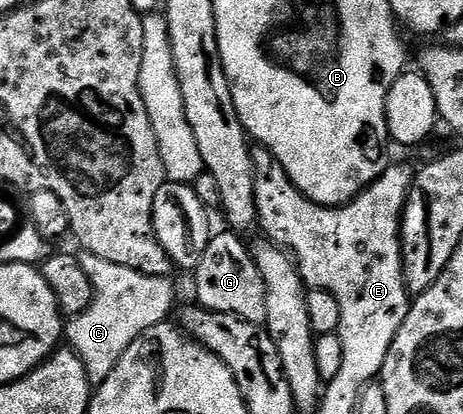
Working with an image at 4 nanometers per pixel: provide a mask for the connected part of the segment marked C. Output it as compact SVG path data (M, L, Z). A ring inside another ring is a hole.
M87 252L80 254L81 266L87 273L87 279L93 284L93 302L87 311L68 318L63 325L63 337L68 348L72 349L83 363L87 371L87 379L90 386L96 387L105 382L115 371L115 363L123 359L123 351L143 335L151 327L155 327L161 321L170 320L169 312L173 309L173 281L167 277L155 275L143 275L143 271L131 271L131 267L119 267L119 263L107 263L107 259L99 259L99 255L91 255Z

